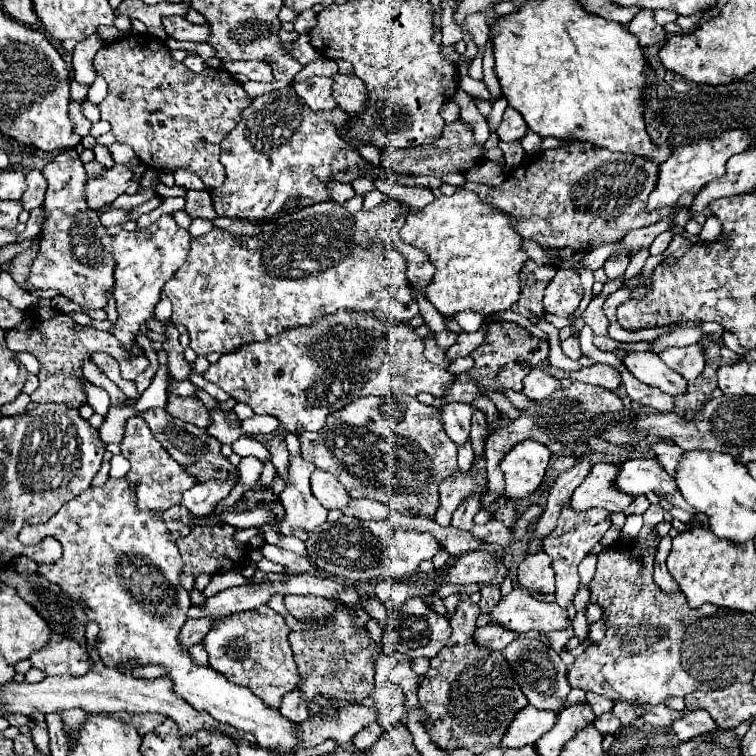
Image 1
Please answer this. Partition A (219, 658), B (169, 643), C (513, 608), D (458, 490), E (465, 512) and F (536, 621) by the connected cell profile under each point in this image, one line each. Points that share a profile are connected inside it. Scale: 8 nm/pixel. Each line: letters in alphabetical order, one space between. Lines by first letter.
A
B
C F
D
E

